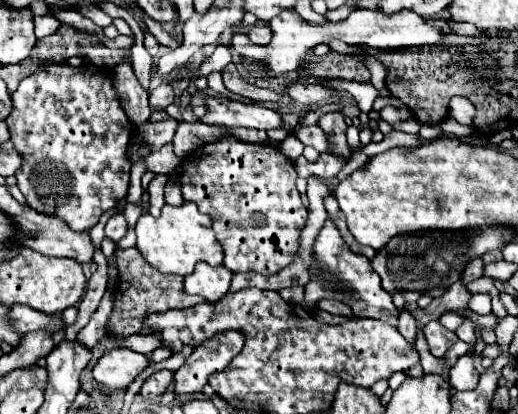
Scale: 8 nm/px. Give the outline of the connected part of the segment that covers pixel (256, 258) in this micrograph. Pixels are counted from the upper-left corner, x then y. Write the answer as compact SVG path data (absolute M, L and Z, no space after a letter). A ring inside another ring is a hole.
M223 137L217 143L203 145L191 157L182 162L178 179L181 183L182 196L185 201L197 203L201 213L211 215L213 231L217 241L223 245L225 251L225 267L233 273L261 273L273 275L287 267L299 249L301 229L307 221L307 209L301 203L299 191L295 187L295 167L293 163L279 151L275 145L255 145L243 143L235 137Z

